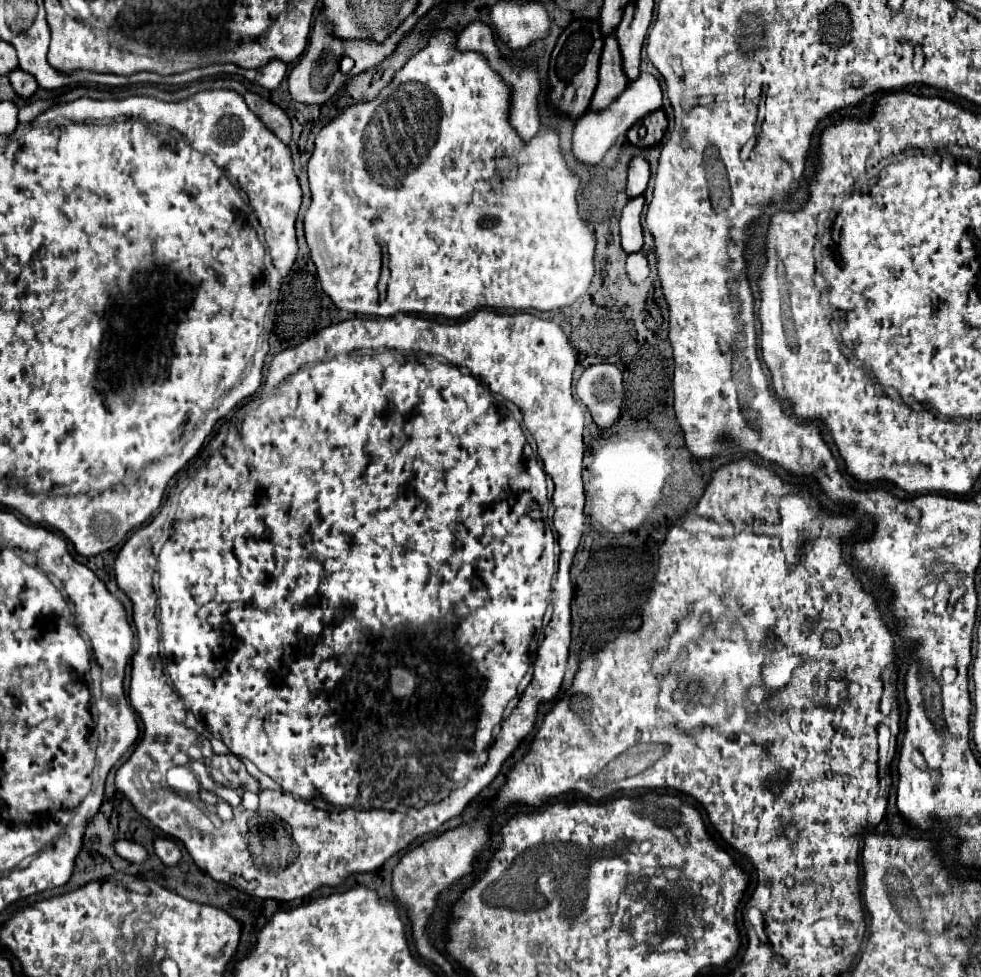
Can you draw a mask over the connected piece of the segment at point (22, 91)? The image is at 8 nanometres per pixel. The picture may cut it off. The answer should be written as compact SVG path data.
M19 69L9 73L9 83L15 89L15 93L25 99L29 99L37 91L35 79L31 79L31 75L23 75L23 71L19 71Z

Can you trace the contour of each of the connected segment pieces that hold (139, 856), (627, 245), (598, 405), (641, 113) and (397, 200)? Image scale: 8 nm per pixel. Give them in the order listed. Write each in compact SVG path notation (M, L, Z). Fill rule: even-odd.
M115 841L115 851L119 851L123 859L133 863L143 863L147 859L147 851L133 841Z
M635 197L631 199L623 213L621 213L621 249L631 255L641 251L643 247L643 233L641 233L641 211L643 211L643 197Z
M597 363L597 365L591 365L577 381L577 397L585 403L585 407L589 409L593 421L599 425L599 427L611 427L617 417L619 417L619 411L621 411L621 405L623 405L623 385L621 385L621 379L623 379L623 371L613 365L613 363Z
M641 73L639 79L635 83L629 83L623 95L619 95L619 99L615 99L615 103L607 107L607 111L587 111L577 121L573 131L573 147L571 147L573 157L587 167L595 167L595 163L599 163L605 157L605 153L615 145L615 141L621 135L625 135L639 119L661 109L661 99L663 95L661 95L659 81L653 75Z
M449 29L437 31L435 35L431 35L427 47L423 47L417 55L413 55L407 61L407 65L401 71L397 71L395 79L379 93L377 99L343 109L341 115L325 125L315 139L315 151L309 159L309 165L313 165L313 169L309 167L309 185L311 185L313 201L305 213L305 239L311 249L311 259L317 267L323 291L343 311L384 318L401 311L401 313L441 315L445 319L459 319L467 313L473 313L475 309L551 311L577 301L587 291L593 279L595 237L587 229L587 223L577 213L575 195L577 195L579 179L567 171L565 159L559 153L559 135L543 129L527 145L521 143L515 131L507 123L511 89L489 67L483 55L459 53L455 49L455 43L457 43L457 35ZM495 169L503 169L503 173L497 175ZM382 267L383 275L379 275ZM370 278L379 278L379 291L383 291L383 295L386 295L385 299L381 299L379 291L367 291L371 287L367 287L365 282L370 283Z

